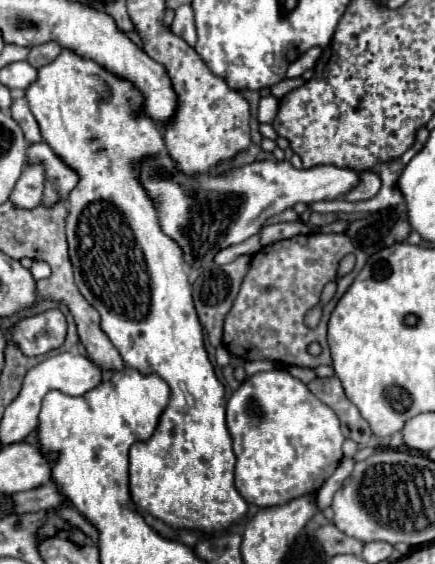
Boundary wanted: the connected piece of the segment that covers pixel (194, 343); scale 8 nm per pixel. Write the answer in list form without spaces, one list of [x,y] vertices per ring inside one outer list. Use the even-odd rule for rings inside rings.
[[[64,48],[54,62],[50,62],[50,64],[46,64],[46,66],[42,66],[38,70],[38,80],[26,90],[26,100],[30,104],[32,114],[36,116],[38,124],[40,124],[44,142],[80,178],[76,188],[68,196],[68,216],[66,216],[68,252],[70,252],[70,262],[72,262],[72,268],[74,268],[76,286],[82,292],[82,296],[100,312],[100,328],[110,338],[110,342],[116,346],[116,350],[120,352],[122,360],[130,368],[136,368],[142,374],[150,374],[150,372],[160,374],[160,378],[164,378],[168,382],[170,392],[172,392],[172,400],[170,400],[168,408],[164,410],[164,414],[160,418],[160,424],[158,424],[156,432],[152,434],[152,438],[146,440],[146,442],[136,442],[132,446],[132,450],[130,450],[130,496],[132,496],[132,500],[134,500],[134,504],[138,508],[150,512],[152,516],[160,518],[162,522],[166,522],[166,524],[170,524],[174,528],[192,528],[192,530],[202,530],[206,534],[224,530],[224,528],[236,524],[248,510],[246,500],[238,494],[238,490],[234,486],[234,462],[236,462],[236,458],[234,458],[234,452],[232,452],[232,438],[228,434],[226,418],[224,418],[224,410],[226,410],[224,386],[218,382],[218,378],[214,374],[214,368],[212,368],[212,364],[208,360],[208,354],[204,350],[204,334],[202,334],[202,326],[198,322],[196,310],[194,310],[192,286],[190,286],[188,276],[184,272],[182,248],[178,248],[178,244],[174,244],[174,240],[170,240],[170,236],[166,236],[162,232],[162,228],[158,228],[158,208],[154,208],[154,200],[150,200],[150,196],[146,196],[146,188],[142,188],[142,184],[138,184],[140,162],[146,156],[156,156],[160,150],[164,150],[162,132],[156,126],[156,122],[150,116],[146,116],[144,96],[142,96],[142,92],[138,92],[138,88],[134,88],[134,84],[130,84],[130,80],[122,80],[120,76],[114,76],[112,72],[102,68],[98,62],[82,58],[70,48]]]

